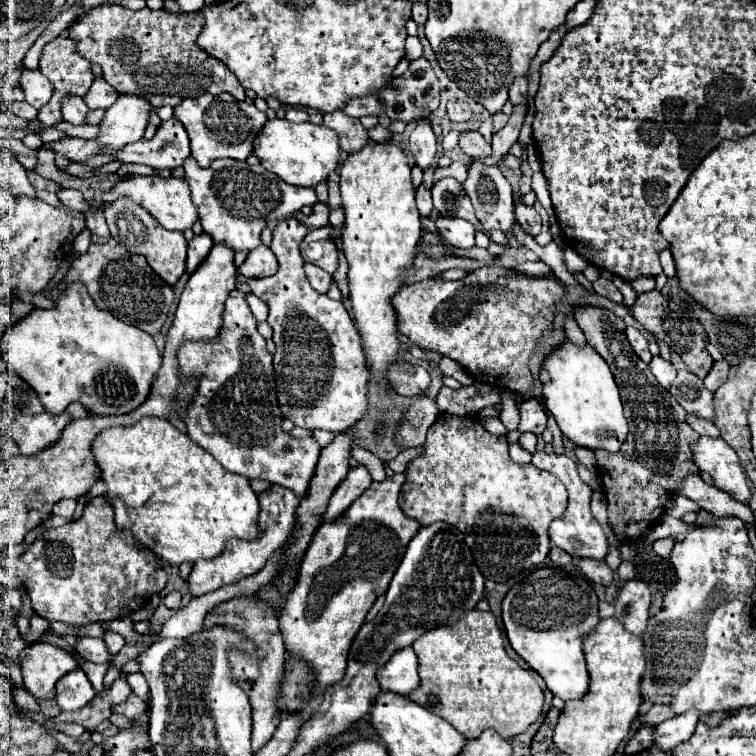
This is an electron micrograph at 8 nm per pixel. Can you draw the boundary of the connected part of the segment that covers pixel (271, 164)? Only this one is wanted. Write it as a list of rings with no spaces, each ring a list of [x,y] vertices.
[[[286,118],[268,120],[254,140],[254,156],[260,164],[294,186],[316,186],[328,178],[330,172],[338,168],[338,136],[328,126],[316,126],[312,122],[292,124]]]

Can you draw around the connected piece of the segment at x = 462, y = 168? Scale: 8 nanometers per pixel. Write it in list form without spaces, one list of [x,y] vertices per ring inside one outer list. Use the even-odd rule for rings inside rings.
[[[452,162],[452,164],[446,168],[446,172],[448,172],[448,176],[456,178],[458,182],[464,182],[466,176],[468,176],[468,166],[462,164],[462,162]]]

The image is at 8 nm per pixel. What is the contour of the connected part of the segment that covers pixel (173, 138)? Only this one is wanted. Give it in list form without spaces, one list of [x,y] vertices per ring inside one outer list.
[[[170,118],[158,126],[152,140],[140,140],[114,152],[120,162],[146,164],[156,170],[174,170],[190,156],[190,140],[180,120]]]

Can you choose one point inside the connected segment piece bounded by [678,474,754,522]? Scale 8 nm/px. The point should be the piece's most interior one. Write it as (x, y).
(713, 499)

